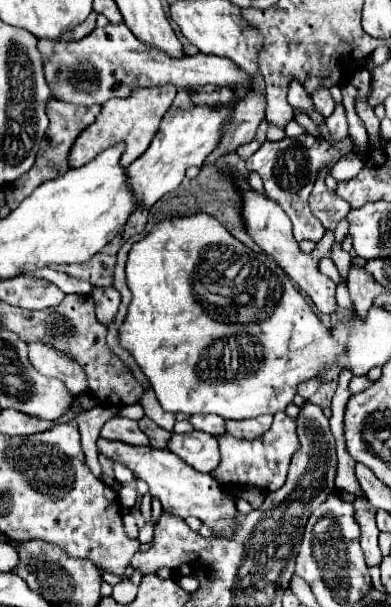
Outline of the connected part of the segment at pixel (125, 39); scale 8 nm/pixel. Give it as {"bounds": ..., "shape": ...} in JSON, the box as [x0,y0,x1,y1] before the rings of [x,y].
{"bounds":[37,23,247,105],"shape":[[[125,23],[107,27],[97,27],[93,33],[79,41],[63,41],[63,39],[39,39],[37,49],[43,57],[45,79],[51,87],[51,95],[65,103],[73,105],[103,105],[113,97],[129,97],[133,89],[153,87],[153,85],[175,85],[179,89],[187,85],[227,85],[237,87],[237,83],[245,83],[247,75],[241,71],[231,59],[217,55],[183,55],[181,59],[169,59],[163,51],[155,47],[145,47]]]}

